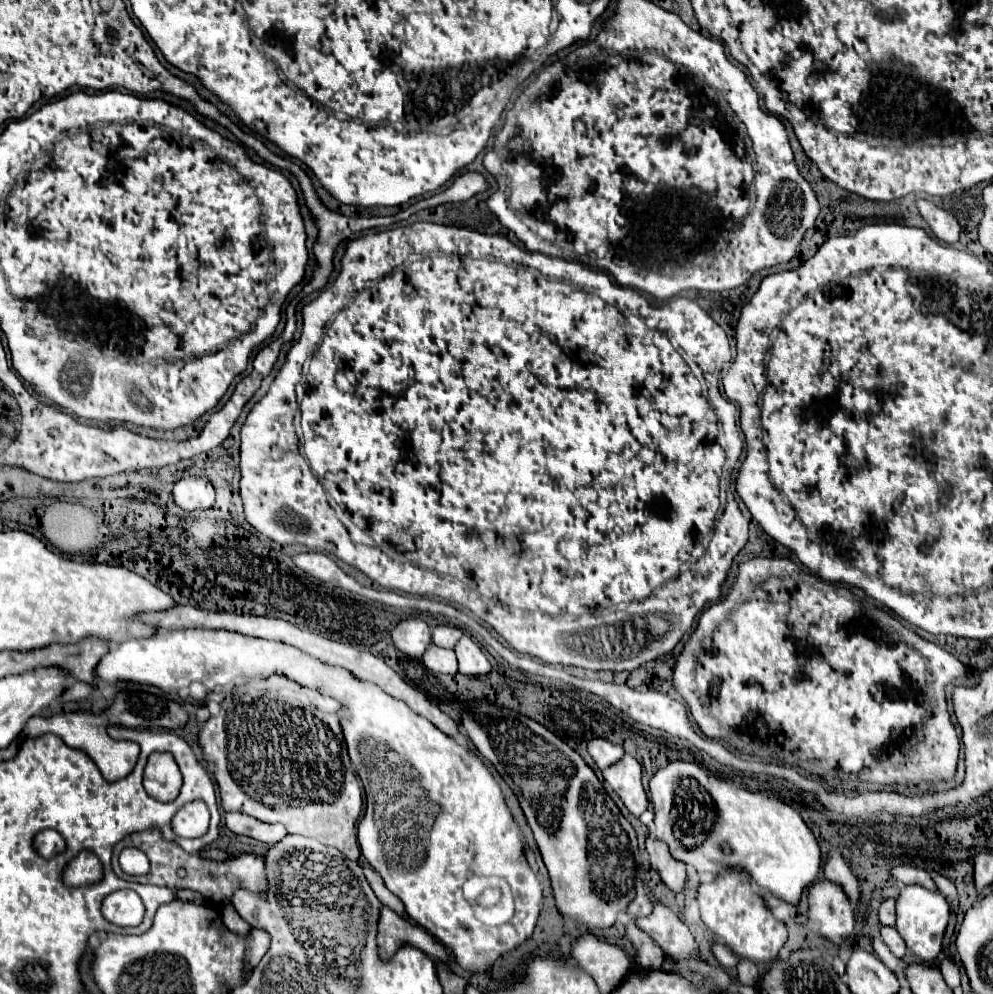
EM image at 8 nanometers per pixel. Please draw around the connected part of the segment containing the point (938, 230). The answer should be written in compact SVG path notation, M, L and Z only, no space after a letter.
M917 200L917 208L921 212L921 216L925 218L925 222L929 224L929 228L933 230L933 234L947 242L947 244L955 244L959 240L959 224L955 220L953 214L949 214L947 210L937 208L933 202L927 200Z

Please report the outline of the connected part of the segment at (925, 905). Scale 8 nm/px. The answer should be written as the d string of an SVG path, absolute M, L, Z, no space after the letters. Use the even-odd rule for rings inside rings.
M917 884L903 886L901 894L897 896L897 932L905 940L907 948L915 954L917 962L921 964L933 964L941 954L943 934L949 922L949 904L947 900L931 890L925 890Z

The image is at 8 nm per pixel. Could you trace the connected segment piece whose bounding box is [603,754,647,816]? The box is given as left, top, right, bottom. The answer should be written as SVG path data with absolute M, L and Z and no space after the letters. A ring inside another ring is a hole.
M625 754L621 762L605 768L603 778L633 816L641 816L647 810L647 796L641 784L641 764L633 756Z

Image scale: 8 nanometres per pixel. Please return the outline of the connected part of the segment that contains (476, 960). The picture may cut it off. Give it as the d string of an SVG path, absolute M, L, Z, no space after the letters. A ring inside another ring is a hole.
M209 628L161 630L153 638L123 642L111 652L107 652L95 668L95 676L107 684L147 684L163 690L165 694L179 692L191 682L203 682L209 690L213 690L217 684L231 686L233 674L245 678L269 678L271 674L285 676L305 688L315 688L323 696L335 698L341 704L341 730L349 748L349 758L357 770L357 776L363 782L367 800L365 818L357 826L361 854L383 876L387 888L403 900L409 918L423 926L447 950L451 950L453 960L465 972L489 972L491 964L497 958L501 958L509 950L515 950L519 944L531 938L541 910L541 882L537 880L537 874L527 862L527 842L511 810L505 804L497 780L481 758L469 754L467 746L457 744L451 736L443 734L429 720L415 714L403 700L389 696L385 690L377 688L377 684L357 680L357 676L353 676L341 666L329 666L289 644ZM471 876L509 878L511 894L517 896L517 912L513 914L513 920L501 926L485 926L475 918L473 908L461 890L463 882Z

